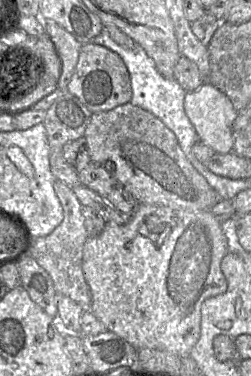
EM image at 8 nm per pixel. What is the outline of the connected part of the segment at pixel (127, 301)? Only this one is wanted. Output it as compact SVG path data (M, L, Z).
M138 204L126 224L120 225L116 222L107 222L102 233L96 237L89 237L84 245L82 269L92 293L89 310L104 324L107 331L113 332L131 344L136 350L149 348L167 351L178 356L189 356L200 336L201 306L203 302L210 297L223 294L227 290L227 280L221 270L221 261L232 250L232 245L231 232L228 231L228 227L219 222L210 209L184 210Z

